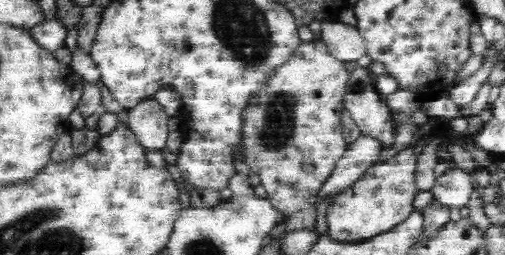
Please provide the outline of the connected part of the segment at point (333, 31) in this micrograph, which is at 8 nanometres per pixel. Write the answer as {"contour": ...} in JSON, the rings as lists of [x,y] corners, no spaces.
{"contour":[[[344,22],[324,23],[321,27],[321,41],[328,52],[340,61],[357,61],[365,55],[365,43],[358,28]]]}

